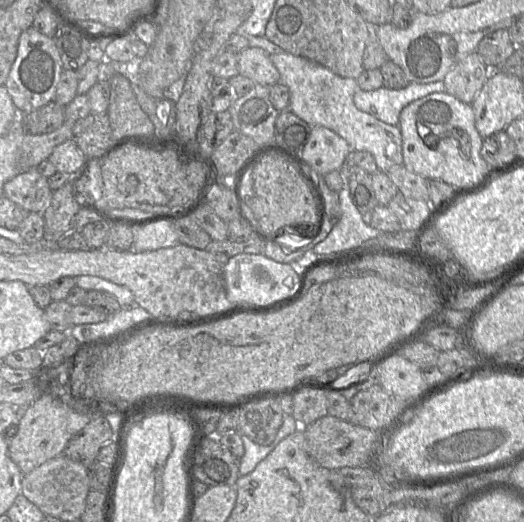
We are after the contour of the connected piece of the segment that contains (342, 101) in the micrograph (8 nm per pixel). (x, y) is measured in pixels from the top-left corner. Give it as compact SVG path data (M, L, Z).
M286 51L270 54L270 58L280 73L279 82L290 90L289 109L294 114L309 125L321 125L331 129L346 140L352 151L371 153L378 169L382 172L387 173L392 166L403 165L402 136L399 127L387 124L372 114L357 108L354 103L354 94L360 87L356 78L342 77L316 61Z

